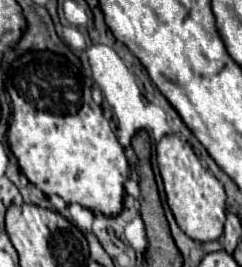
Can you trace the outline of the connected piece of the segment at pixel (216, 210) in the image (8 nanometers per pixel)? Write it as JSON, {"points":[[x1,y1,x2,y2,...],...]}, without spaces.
{"points":[[166,135,160,139,160,143,156,145,156,161,164,179,166,201,174,213,178,227,194,241,216,241,224,231,226,219,226,195,220,181,208,169,202,167,192,147,186,141,178,139,178,135]]}

